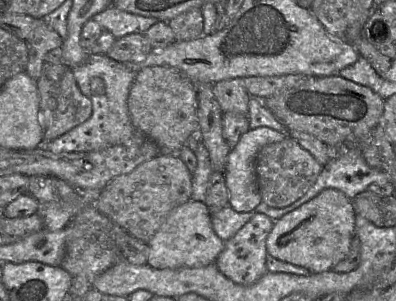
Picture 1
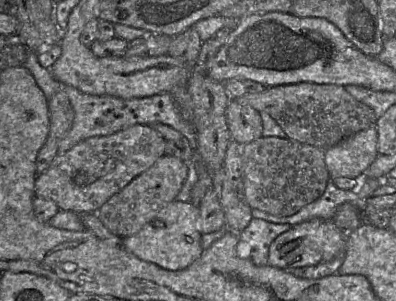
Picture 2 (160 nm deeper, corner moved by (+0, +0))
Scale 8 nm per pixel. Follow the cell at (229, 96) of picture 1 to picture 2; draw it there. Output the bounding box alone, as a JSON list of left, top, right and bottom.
[225,98,263,145]

